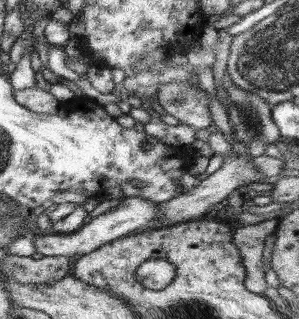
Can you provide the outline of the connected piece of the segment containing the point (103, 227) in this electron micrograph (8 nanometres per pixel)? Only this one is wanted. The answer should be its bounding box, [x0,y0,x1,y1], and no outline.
[30,197,160,257]

